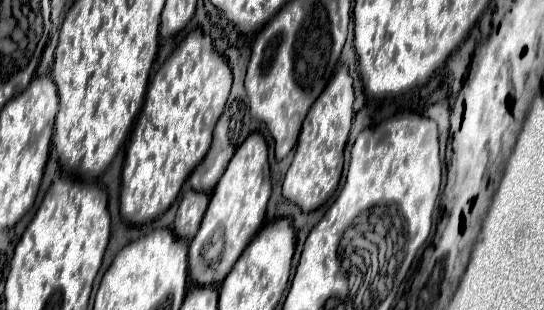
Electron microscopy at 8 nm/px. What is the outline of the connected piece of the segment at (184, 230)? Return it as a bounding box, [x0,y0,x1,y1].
[174,191,208,239]

